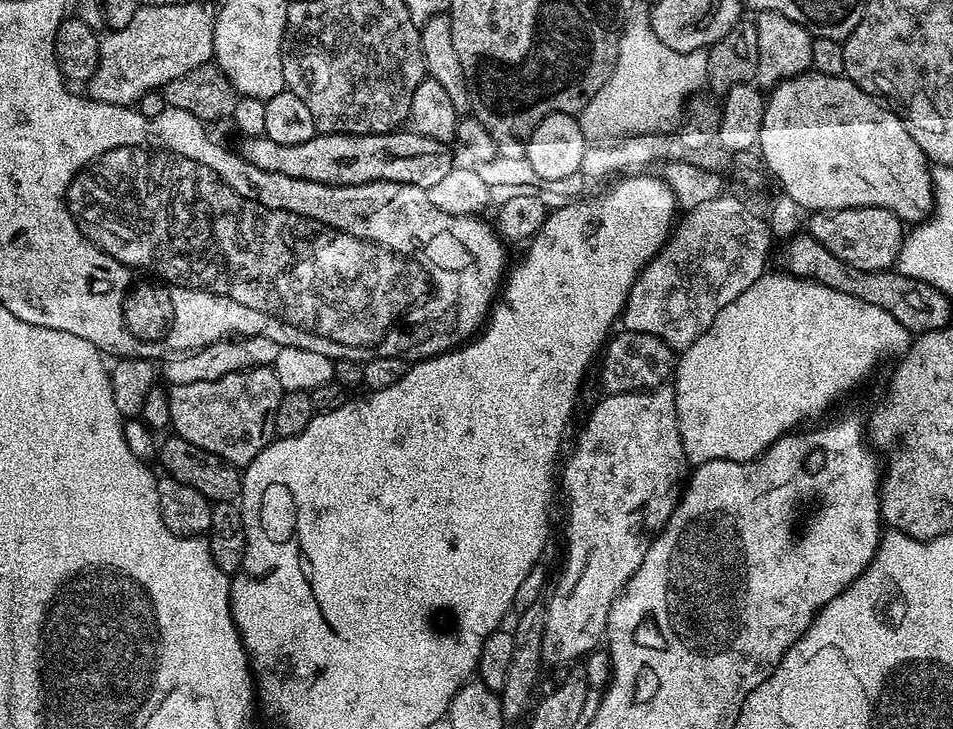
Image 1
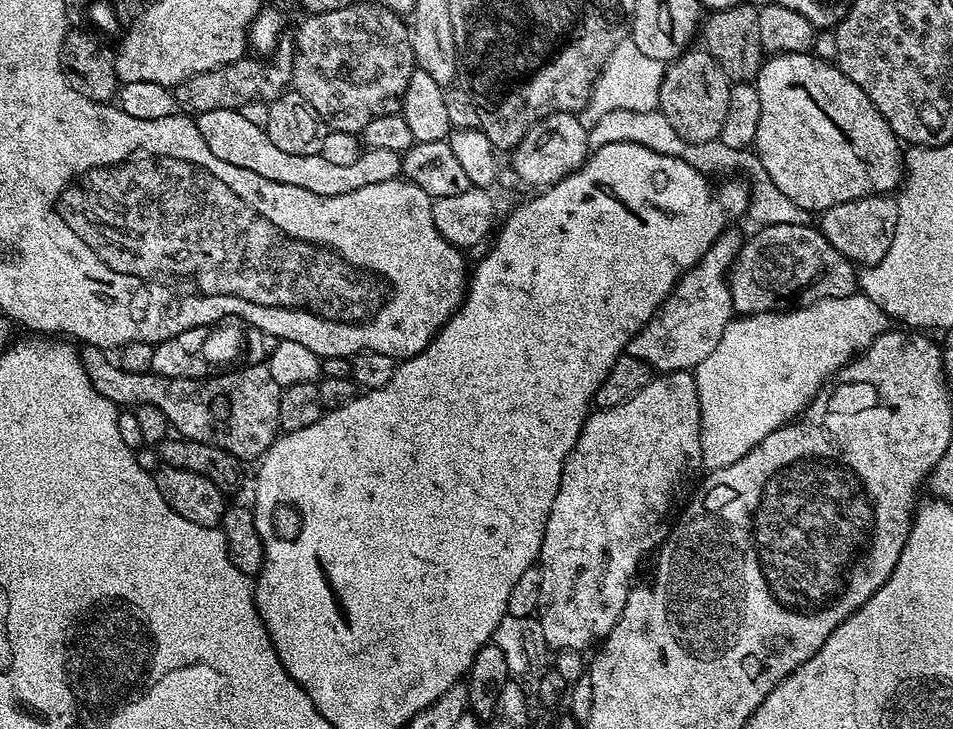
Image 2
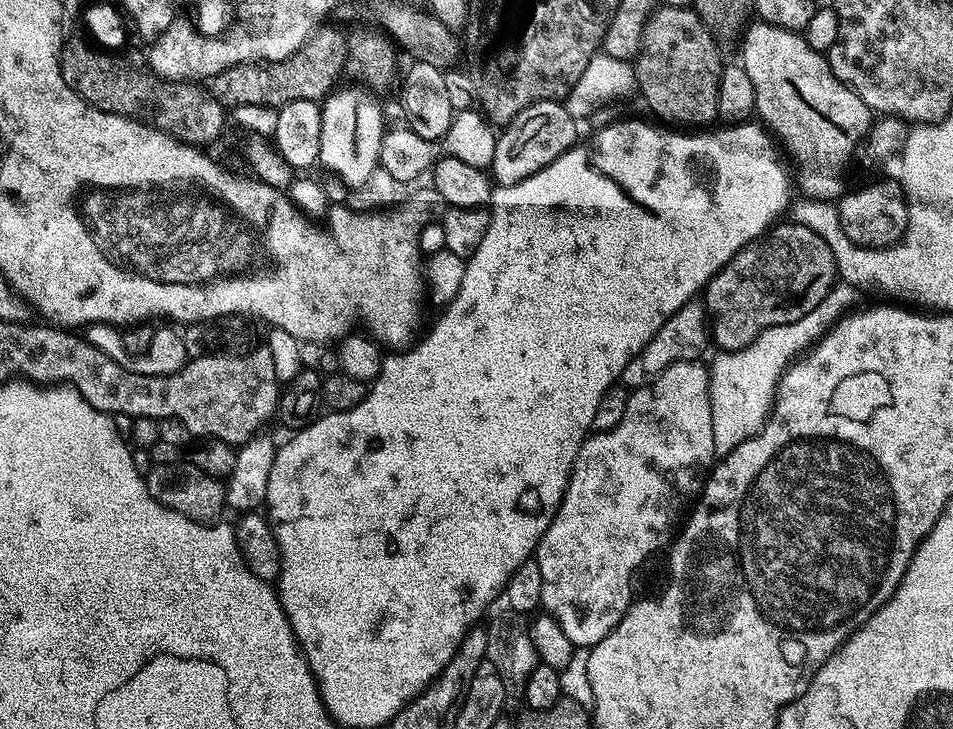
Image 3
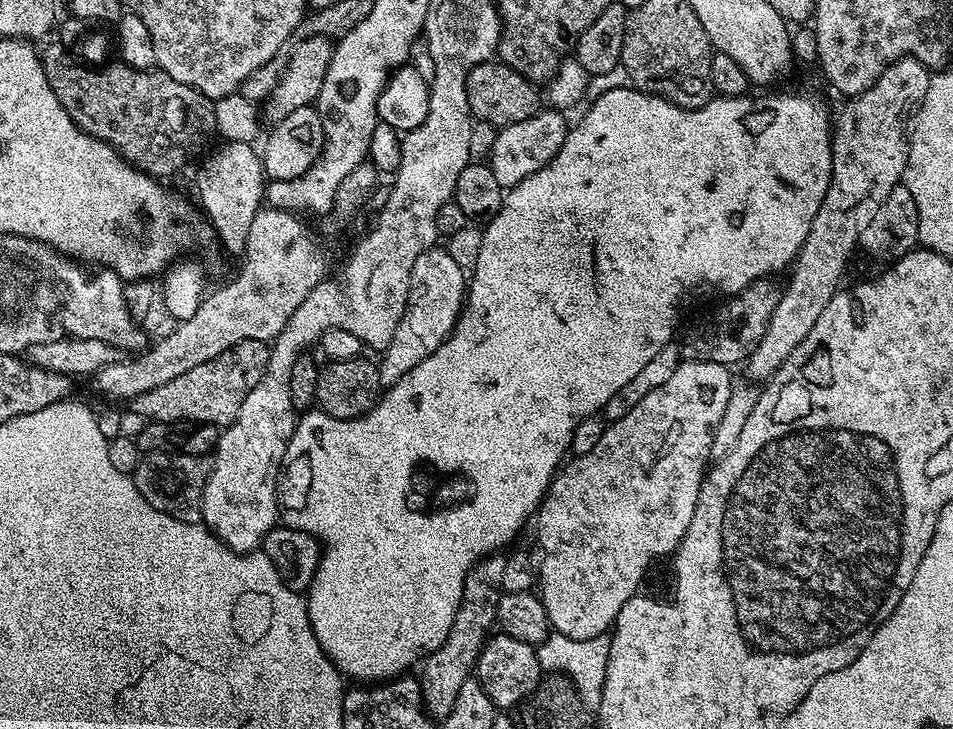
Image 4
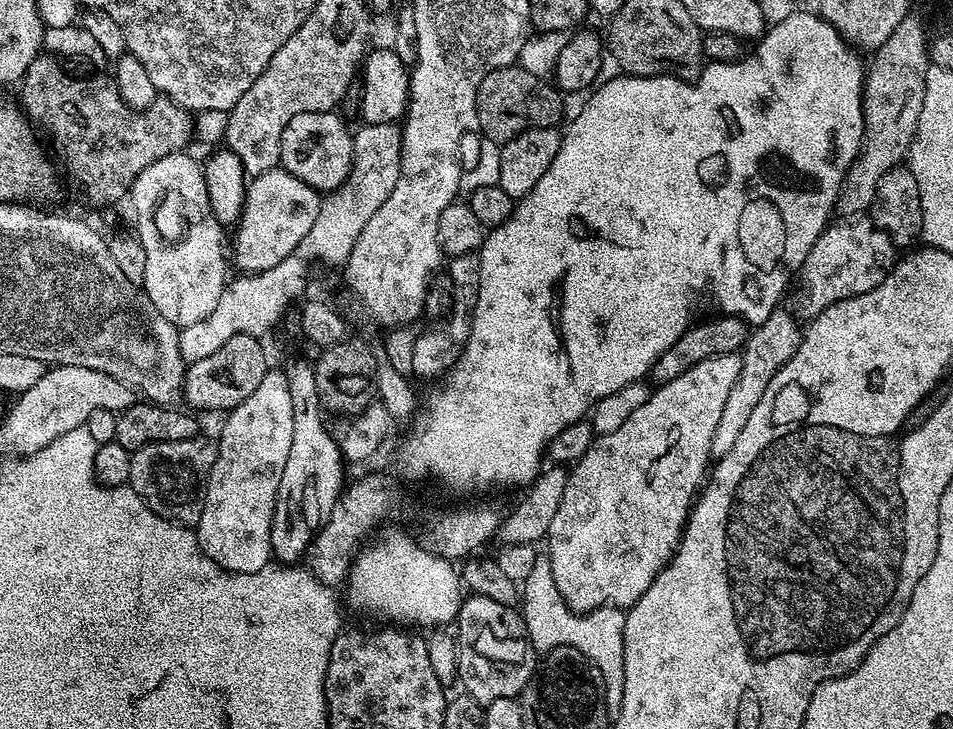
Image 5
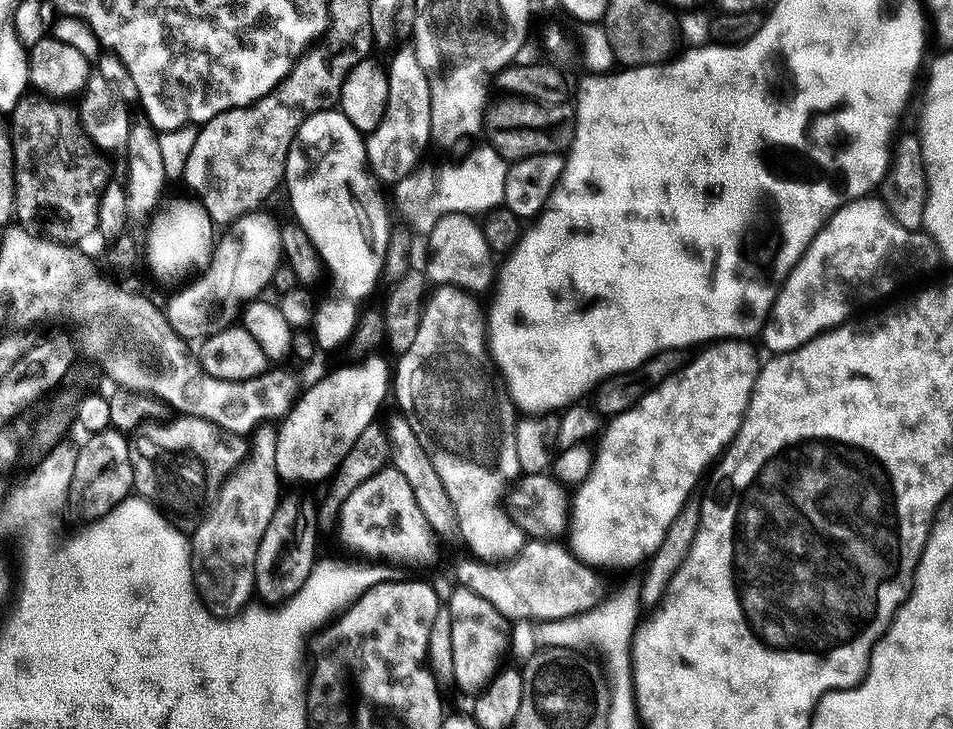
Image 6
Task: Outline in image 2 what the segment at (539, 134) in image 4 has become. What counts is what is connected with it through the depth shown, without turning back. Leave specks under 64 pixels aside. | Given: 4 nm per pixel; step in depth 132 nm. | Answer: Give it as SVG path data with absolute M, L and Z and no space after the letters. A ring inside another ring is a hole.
M555 112L543 116L530 126L530 130L526 130L522 142L518 142L518 146L510 153L510 168L516 172L523 185L533 184L536 190L543 190L582 167L589 155L588 128L579 115Z

